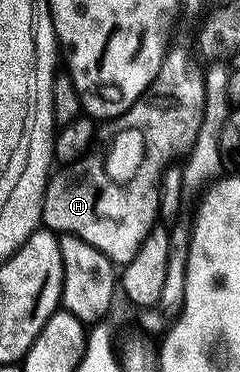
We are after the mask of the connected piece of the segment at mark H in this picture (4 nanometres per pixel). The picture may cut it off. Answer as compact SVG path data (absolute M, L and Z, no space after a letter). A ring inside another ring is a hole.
M173 46L171 50L167 52L164 56L164 60L162 61L162 75L156 75L157 81L160 82L158 88L161 88L164 92L164 95L168 95L168 97L174 97L176 101L178 101L178 117L172 117L170 120L163 120L161 126L154 126L154 128L149 128L148 131L148 142L149 149L148 154L143 156L141 159L141 164L138 165L137 172L134 173L131 180L127 183L116 183L112 179L110 179L104 170L103 166L96 165L96 167L87 167L84 164L84 161L76 161L71 164L72 171L60 171L57 170L55 174L53 174L51 181L48 182L48 188L46 189L46 197L44 198L44 208L42 209L42 217L44 218L43 226L47 228L47 230L53 233L63 233L66 235L79 235L82 241L86 241L87 243L92 243L94 245L94 249L98 249L104 254L104 256L113 263L113 265L123 265L125 263L130 262L130 260L134 257L134 253L138 253L138 249L140 248L140 243L142 241L146 241L146 237L150 232L152 232L152 228L157 226L158 220L160 218L160 193L161 193L161 175L164 174L164 171L170 166L173 161L176 161L181 155L181 157L187 156L189 152L191 152L193 145L196 144L196 138L198 137L198 129L200 128L200 122L202 121L202 117L204 116L204 80L205 76L201 74L199 70L192 74L192 83L186 79L186 68L184 68L184 61L186 61L186 57L189 55L189 52L185 50L185 48L180 48Z

